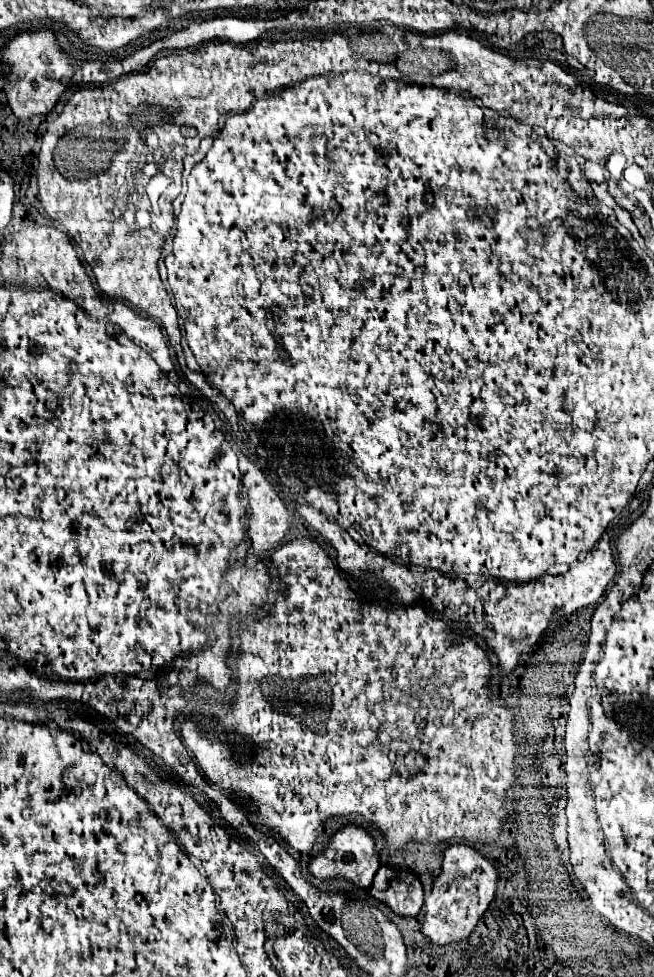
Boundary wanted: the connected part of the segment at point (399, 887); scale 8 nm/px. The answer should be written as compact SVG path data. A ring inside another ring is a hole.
M391 865L379 867L369 891L403 917L415 917L423 905L423 887L419 877L413 871L395 871Z

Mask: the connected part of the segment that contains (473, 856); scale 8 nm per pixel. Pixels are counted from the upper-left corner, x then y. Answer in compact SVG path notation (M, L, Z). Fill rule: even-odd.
M451 845L443 853L443 869L433 881L433 891L425 899L425 919L423 933L437 945L455 943L471 935L475 925L481 921L483 913L495 897L499 881L499 871L495 861L485 857L481 851L469 845ZM449 883L449 887L447 887Z

